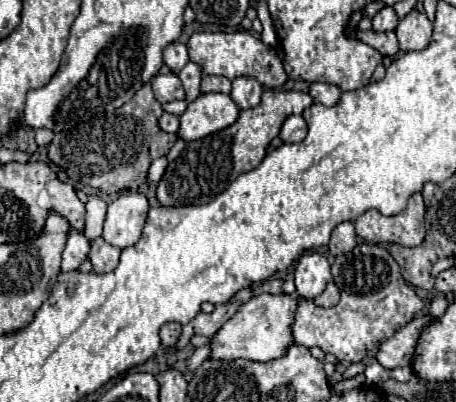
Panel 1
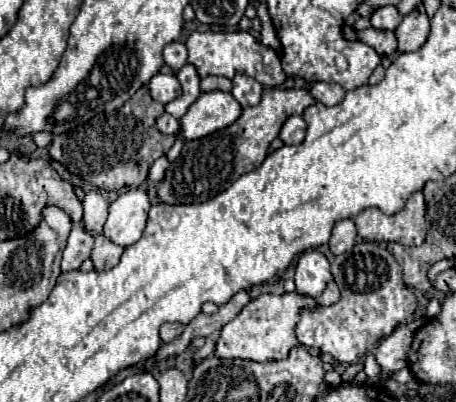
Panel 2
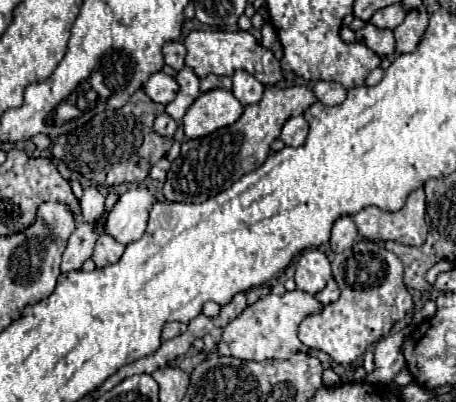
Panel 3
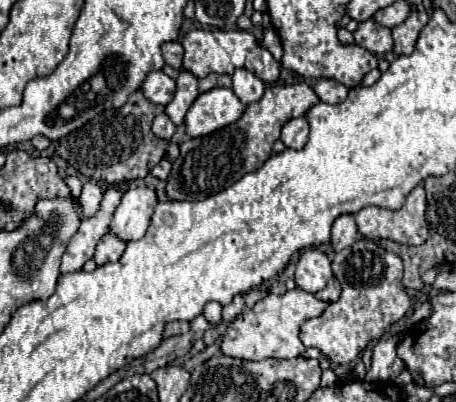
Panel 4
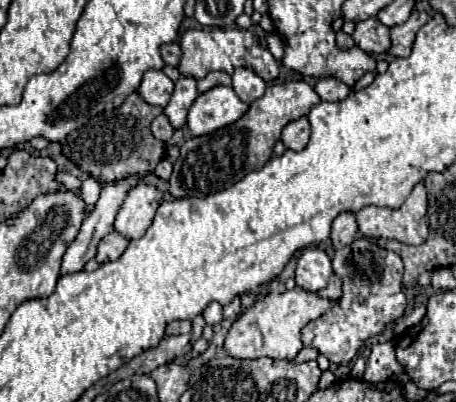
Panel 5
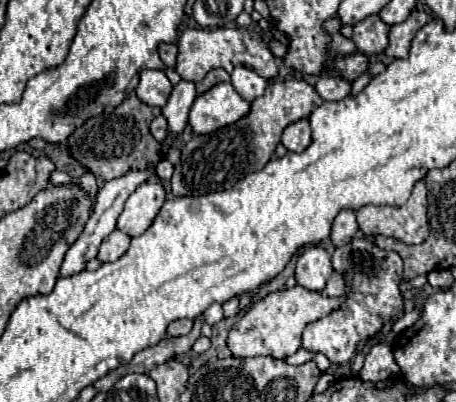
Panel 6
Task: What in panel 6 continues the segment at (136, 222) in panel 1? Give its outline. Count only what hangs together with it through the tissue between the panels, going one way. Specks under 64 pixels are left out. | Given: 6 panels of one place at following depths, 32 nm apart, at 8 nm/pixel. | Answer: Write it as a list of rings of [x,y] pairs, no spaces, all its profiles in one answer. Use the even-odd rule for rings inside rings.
[[[148,182],[140,184],[128,196],[124,210],[118,216],[116,228],[128,234],[130,238],[142,236],[156,218],[164,202],[166,202],[166,192],[160,184],[148,184]]]

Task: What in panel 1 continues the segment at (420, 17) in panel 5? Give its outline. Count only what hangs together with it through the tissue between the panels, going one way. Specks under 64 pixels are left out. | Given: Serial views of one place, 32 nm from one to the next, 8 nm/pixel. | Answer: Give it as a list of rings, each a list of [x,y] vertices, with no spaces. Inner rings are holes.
[[[414,8],[404,20],[400,20],[396,28],[396,36],[402,52],[424,50],[432,38],[432,22],[426,18],[424,12]]]

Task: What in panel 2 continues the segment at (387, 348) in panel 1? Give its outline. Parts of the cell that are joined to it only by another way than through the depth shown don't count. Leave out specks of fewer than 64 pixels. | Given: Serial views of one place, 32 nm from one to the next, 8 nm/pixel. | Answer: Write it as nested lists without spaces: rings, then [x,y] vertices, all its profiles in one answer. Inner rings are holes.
[[[414,318],[378,344],[376,360],[382,366],[382,380],[386,380],[392,372],[408,366],[408,348],[412,344],[412,336],[424,322],[426,318]]]

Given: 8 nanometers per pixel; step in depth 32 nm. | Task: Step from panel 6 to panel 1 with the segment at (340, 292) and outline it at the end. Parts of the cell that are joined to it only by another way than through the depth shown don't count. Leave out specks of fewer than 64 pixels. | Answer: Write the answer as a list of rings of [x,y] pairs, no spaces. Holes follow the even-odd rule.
[[[330,282],[330,284],[326,286],[326,290],[324,290],[318,298],[314,298],[314,302],[316,302],[318,306],[322,306],[322,308],[336,306],[336,304],[338,304],[338,300],[340,300],[340,294],[338,294],[338,288],[336,288],[336,284],[334,284],[334,282]]]

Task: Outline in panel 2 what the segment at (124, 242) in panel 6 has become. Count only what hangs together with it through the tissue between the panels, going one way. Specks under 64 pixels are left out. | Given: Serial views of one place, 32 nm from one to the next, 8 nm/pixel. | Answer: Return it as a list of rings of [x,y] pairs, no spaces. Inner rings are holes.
[[[96,236],[94,240],[94,248],[92,248],[92,262],[94,262],[94,270],[96,272],[102,272],[102,270],[108,270],[108,268],[114,268],[122,256],[122,248],[112,244],[110,240],[106,240],[104,236]]]

